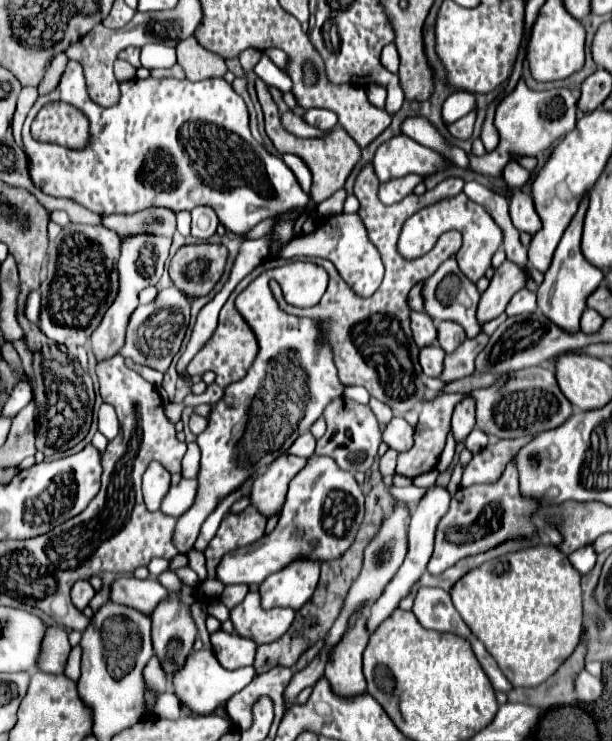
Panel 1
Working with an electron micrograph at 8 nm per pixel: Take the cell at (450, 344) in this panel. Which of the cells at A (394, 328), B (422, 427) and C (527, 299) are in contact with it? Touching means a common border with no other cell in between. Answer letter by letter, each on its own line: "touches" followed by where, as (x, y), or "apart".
A: apart
B: apart
C: apart

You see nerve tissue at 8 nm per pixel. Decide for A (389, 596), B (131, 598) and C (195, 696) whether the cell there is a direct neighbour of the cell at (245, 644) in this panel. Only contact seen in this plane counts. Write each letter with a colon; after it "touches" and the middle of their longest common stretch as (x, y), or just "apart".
A: apart
B: apart
C: touches (225, 667)

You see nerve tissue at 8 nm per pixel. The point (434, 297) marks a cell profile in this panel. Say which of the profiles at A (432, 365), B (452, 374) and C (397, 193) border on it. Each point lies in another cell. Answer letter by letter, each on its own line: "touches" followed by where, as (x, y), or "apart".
A: apart
B: touches (475, 336)
C: apart

